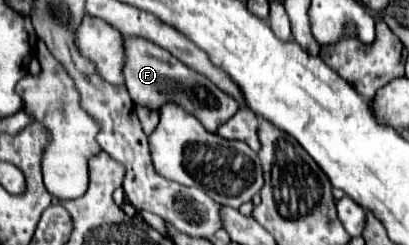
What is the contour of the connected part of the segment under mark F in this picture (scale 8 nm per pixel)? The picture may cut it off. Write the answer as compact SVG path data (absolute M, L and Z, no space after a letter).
M123 38L123 48L125 48L125 64L123 64L125 86L135 104L157 110L163 104L173 102L181 106L185 112L199 118L199 122L209 132L217 132L217 128L239 110L239 104L233 98L229 98L211 80L185 66L181 60L177 60L171 52L163 50L161 46L155 46L145 38Z

